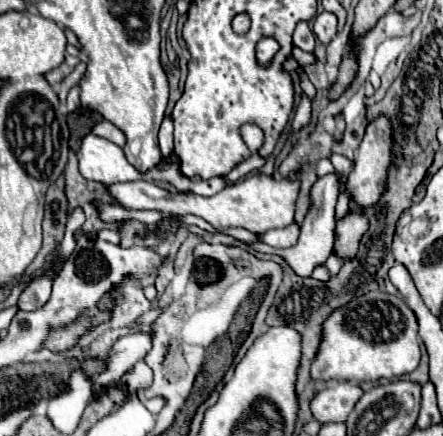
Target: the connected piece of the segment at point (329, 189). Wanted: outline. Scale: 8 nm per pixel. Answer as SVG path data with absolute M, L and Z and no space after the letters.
M332 172L326 176L320 176L312 190L310 190L310 206L308 206L308 214L302 222L302 230L300 230L300 238L292 248L284 248L274 252L276 256L280 256L292 270L296 276L300 278L310 278L314 268L326 264L328 256L332 254L332 246L334 246L334 224L336 224L336 216L334 216L334 208L336 208L336 200L340 194L340 174Z

